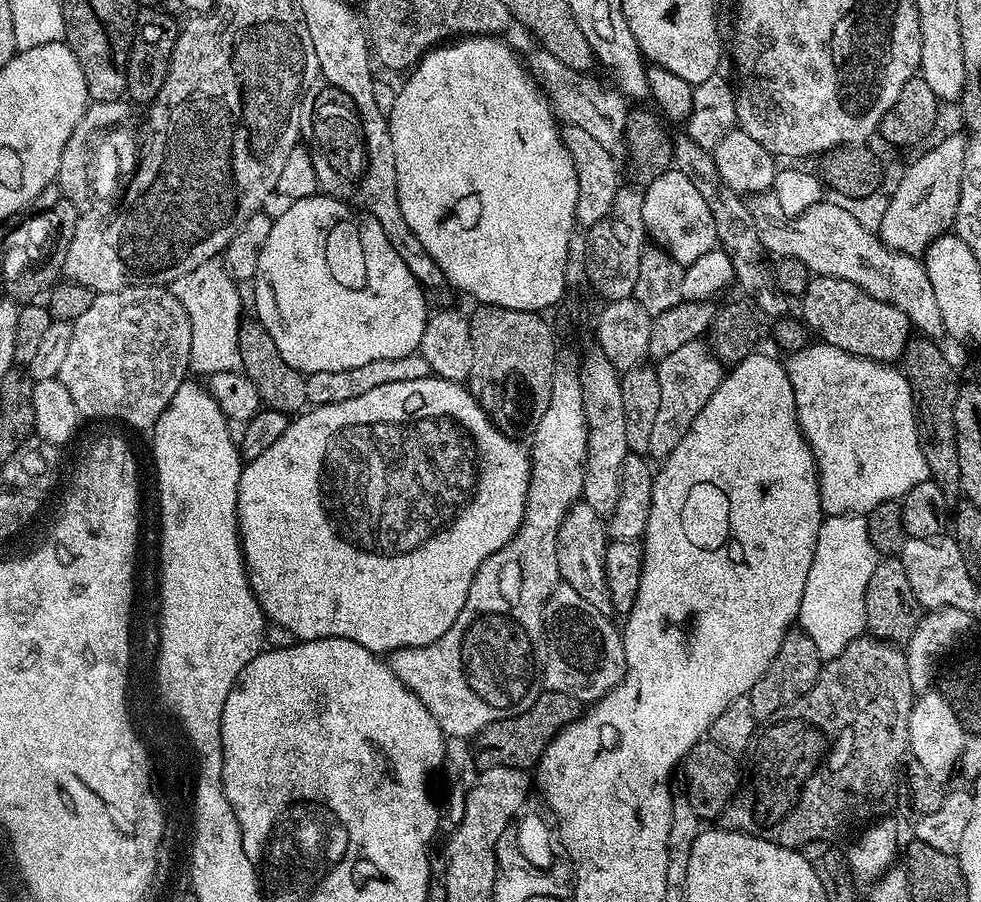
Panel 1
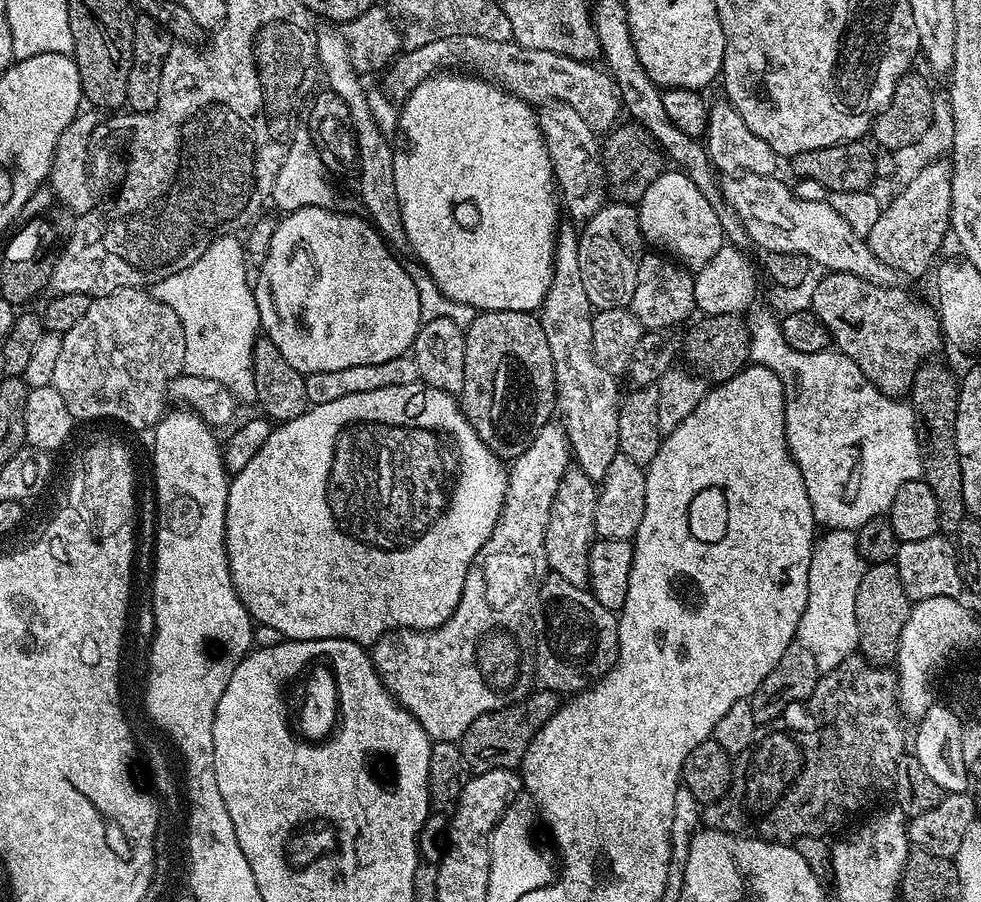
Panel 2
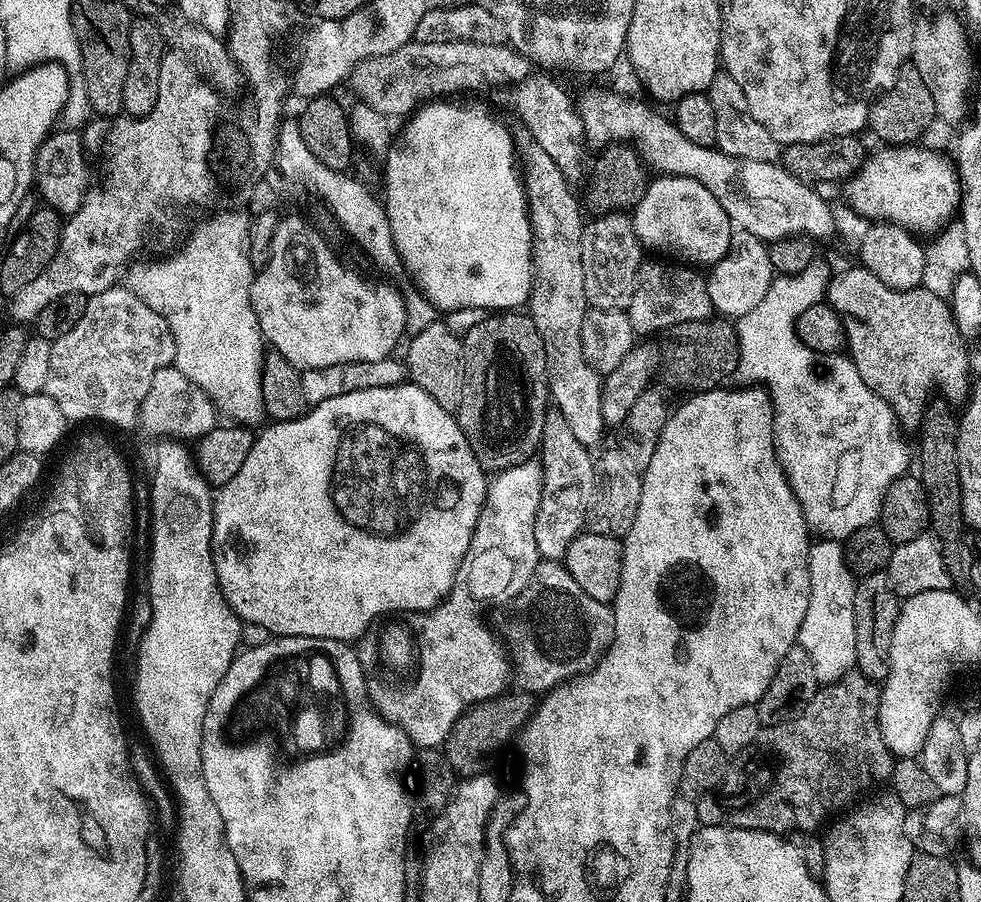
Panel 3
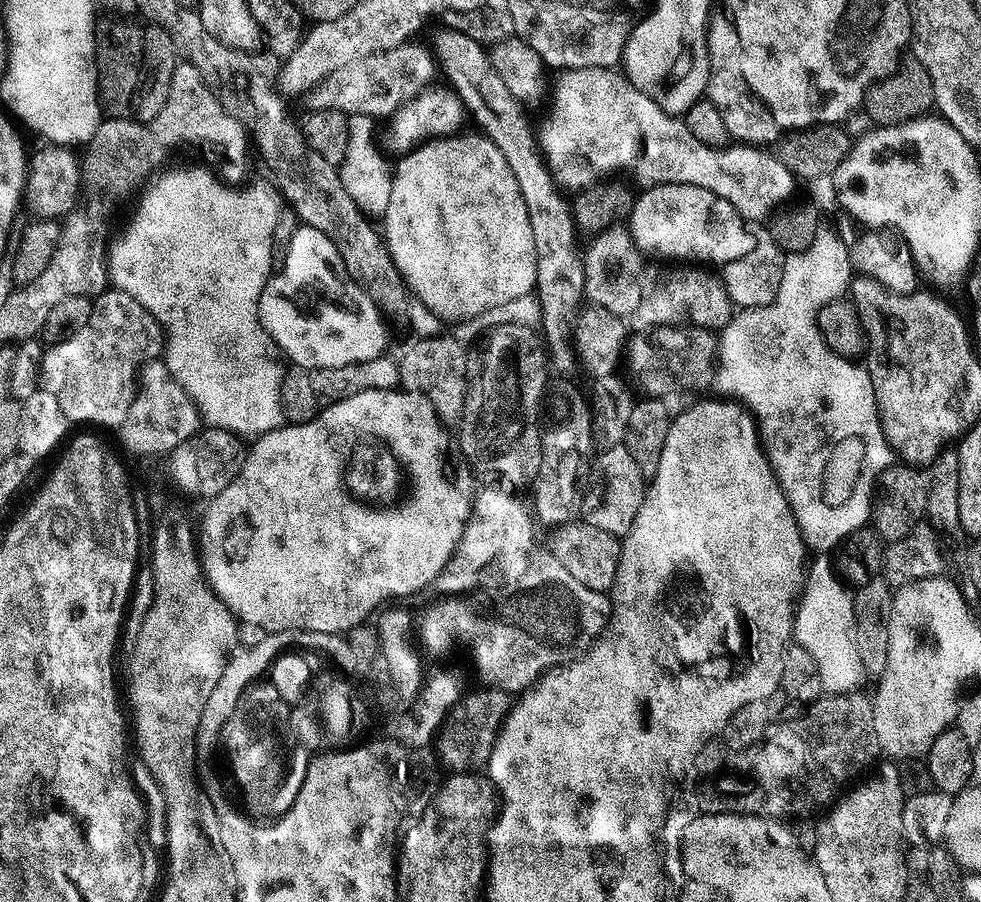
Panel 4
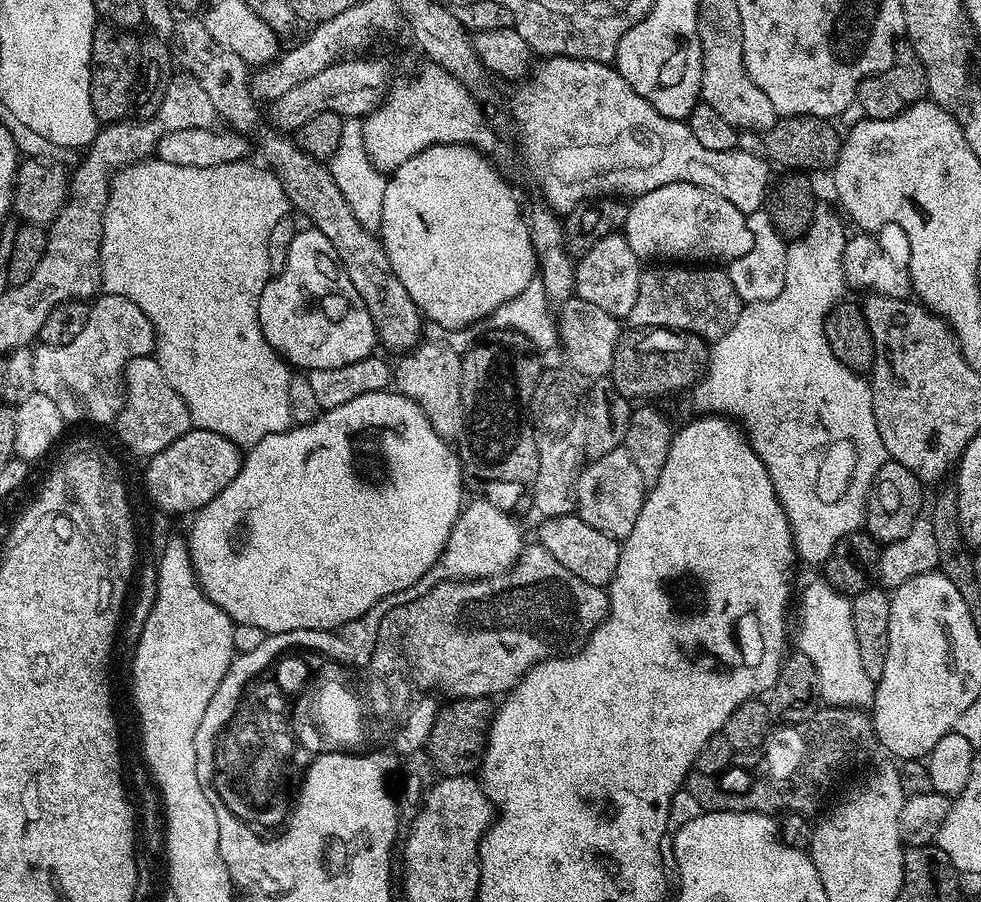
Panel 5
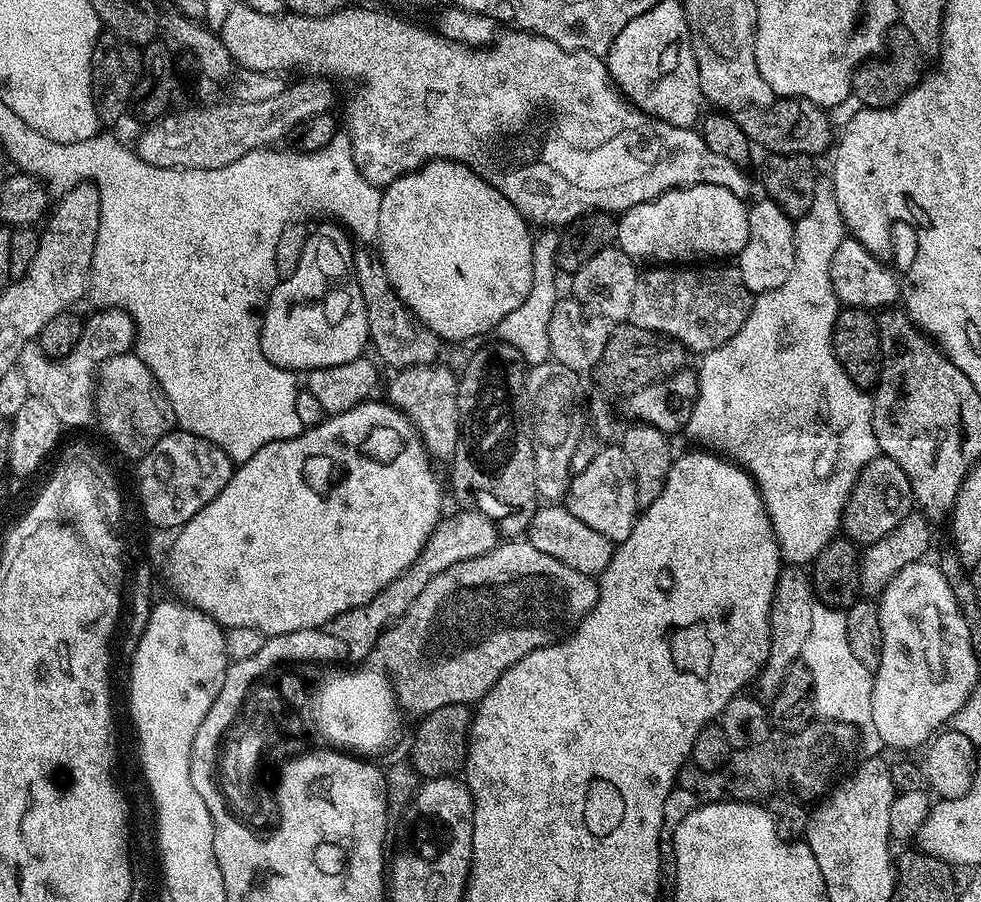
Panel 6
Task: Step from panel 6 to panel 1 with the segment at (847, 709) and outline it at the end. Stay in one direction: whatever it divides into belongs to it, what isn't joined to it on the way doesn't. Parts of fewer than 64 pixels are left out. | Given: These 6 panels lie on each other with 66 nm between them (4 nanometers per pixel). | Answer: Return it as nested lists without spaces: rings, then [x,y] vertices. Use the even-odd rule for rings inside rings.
[[[825,515],[824,519],[820,521],[818,542],[814,546],[814,562],[810,562],[810,574],[806,574],[806,590],[802,594],[798,622],[802,626],[806,626],[812,633],[812,639],[816,640],[824,657],[836,652],[842,654],[842,650],[846,650],[846,646],[850,646],[850,642],[854,642],[854,638],[865,635],[868,626],[866,618],[868,587],[877,559],[878,553],[874,542],[870,542],[868,521],[863,515]]]

